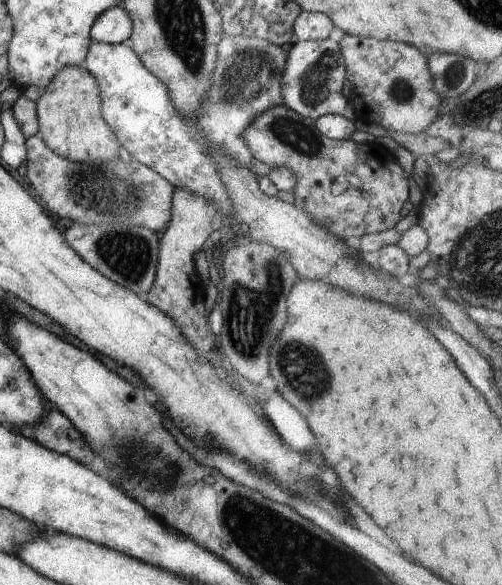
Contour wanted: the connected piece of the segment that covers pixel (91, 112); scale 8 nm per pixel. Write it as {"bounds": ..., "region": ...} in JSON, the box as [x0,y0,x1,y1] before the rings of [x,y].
{"bounds":[36,65,120,165],"region":[[[72,65],[63,67],[63,71],[59,71],[44,89],[43,97],[36,101],[39,133],[53,153],[57,153],[69,161],[87,163],[87,165],[101,165],[103,161],[120,158],[120,141],[102,115],[99,83],[84,65],[81,67],[73,67]]]}

